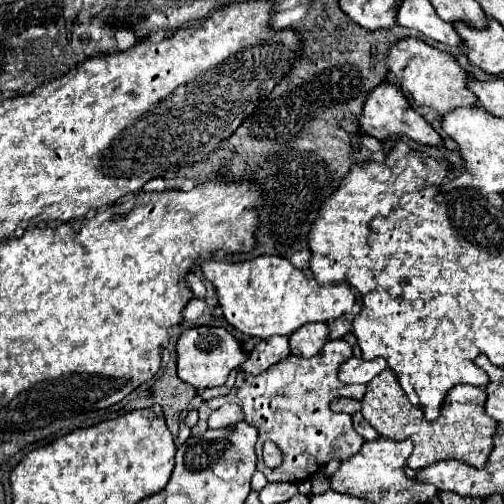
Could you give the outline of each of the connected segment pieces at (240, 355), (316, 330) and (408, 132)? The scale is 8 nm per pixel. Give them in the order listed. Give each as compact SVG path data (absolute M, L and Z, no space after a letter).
M192 327L186 329L176 343L176 373L180 381L192 385L194 389L220 387L226 383L232 369L240 367L246 361L246 353L240 349L240 343L222 327Z
M324 322L302 325L298 333L290 335L290 353L298 357L314 357L328 341L328 327Z
M382 81L382 85L374 87L368 93L368 97L364 101L364 111L362 111L362 117L360 117L360 125L368 135L372 135L380 141L384 141L390 135L396 135L396 137L404 135L404 137L410 137L410 139L414 139L416 143L422 143L422 145L442 145L440 135L430 127L430 123L422 115L418 115L410 107L404 93L388 81Z

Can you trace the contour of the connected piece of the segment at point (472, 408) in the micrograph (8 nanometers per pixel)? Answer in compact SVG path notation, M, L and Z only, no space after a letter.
M384 369L366 385L360 413L378 431L378 435L390 439L412 439L414 449L408 457L410 469L424 469L444 459L456 459L482 469L492 451L492 437L498 427L498 423L484 413L484 403L484 389L472 385L454 385L454 389L450 389L450 393L444 397L440 417L428 421L420 409L410 409L412 405L404 397L398 377L392 373L392 369Z

